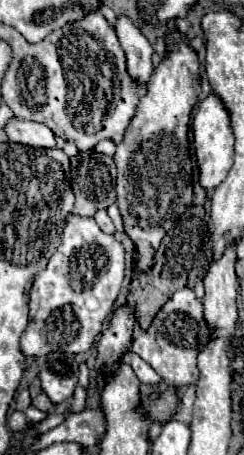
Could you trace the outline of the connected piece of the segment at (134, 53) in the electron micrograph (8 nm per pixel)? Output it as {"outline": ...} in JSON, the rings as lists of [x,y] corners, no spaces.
{"outline":[[[117,16],[117,22],[113,28],[115,28],[119,42],[127,54],[129,74],[139,84],[145,84],[153,74],[153,66],[151,66],[153,48],[151,48],[151,44],[147,42],[147,38],[139,30],[139,26],[135,26],[127,16]]]}

